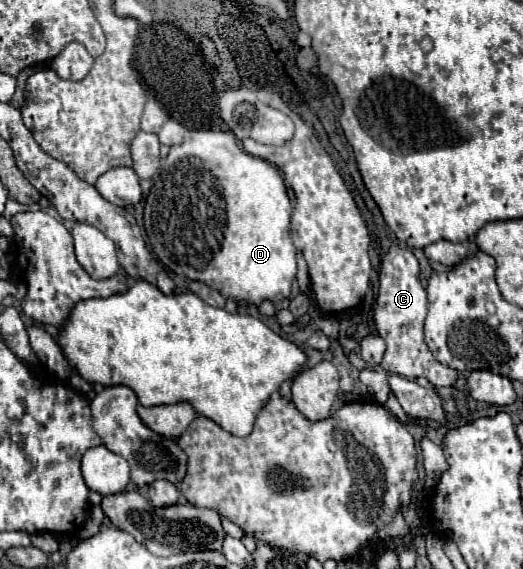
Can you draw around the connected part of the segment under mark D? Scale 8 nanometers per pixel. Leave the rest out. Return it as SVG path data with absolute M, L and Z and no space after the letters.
M223 127L187 129L185 141L181 145L171 147L167 159L163 161L159 177L153 183L153 189L151 189L147 203L145 203L145 229L147 229L147 237L151 241L151 247L157 255L157 259L165 267L169 267L173 273L185 275L191 281L201 281L201 283L217 289L225 299L235 299L237 303L243 303L243 305L259 305L267 299L271 303L277 303L277 301L283 301L291 295L291 285L297 275L297 253L295 253L295 247L293 247L291 235L289 235L289 217L291 217L291 201L289 201L287 187L285 187L285 181L283 181L283 175L279 173L279 169L265 159L259 159L259 157L253 157L253 155L241 151L235 135Z

